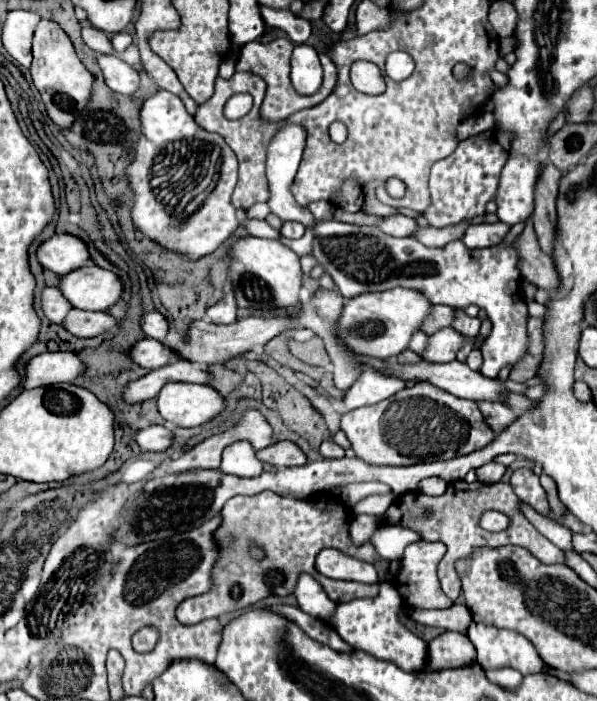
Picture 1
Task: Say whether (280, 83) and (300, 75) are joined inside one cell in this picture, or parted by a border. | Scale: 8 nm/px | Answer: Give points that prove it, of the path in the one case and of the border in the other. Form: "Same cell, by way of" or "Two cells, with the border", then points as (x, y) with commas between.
Two cells, with the border (294, 46), (290, 60), (290, 78), (293, 87), (301, 95), (312, 95), (322, 87), (322, 82), (324, 79), (324, 70), (320, 63), (319, 54)

